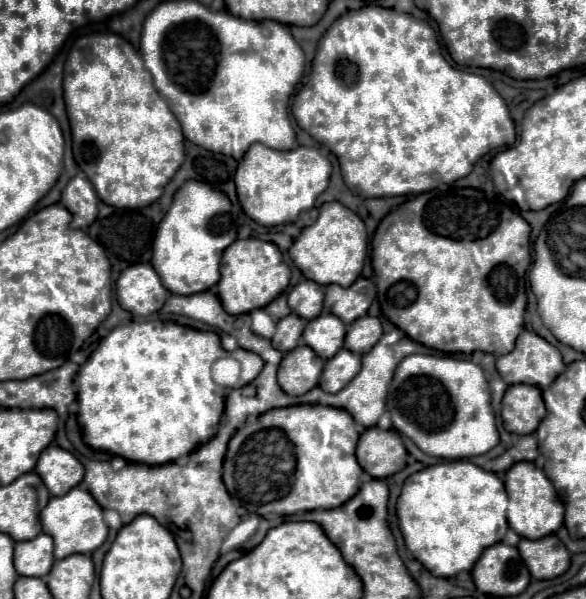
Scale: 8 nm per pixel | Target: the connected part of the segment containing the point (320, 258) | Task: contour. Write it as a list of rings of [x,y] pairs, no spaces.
[[[339,201],[323,203],[319,211],[319,219],[301,231],[301,235],[291,245],[289,255],[307,279],[317,281],[319,285],[337,283],[349,287],[363,269],[367,255],[367,229],[363,221]]]

